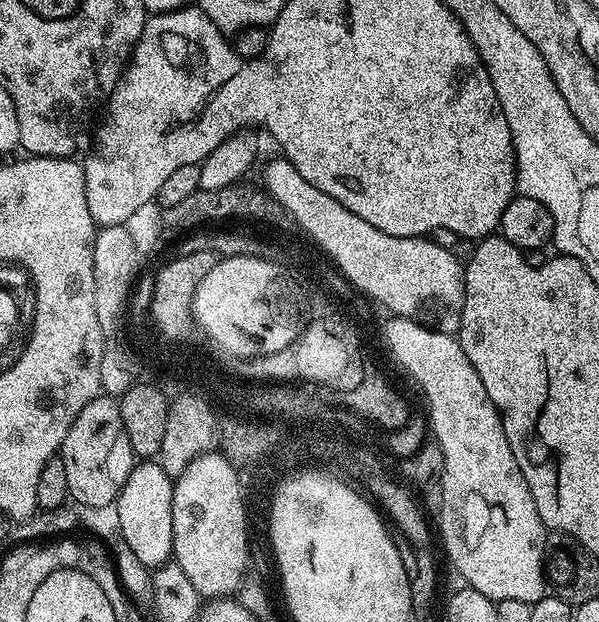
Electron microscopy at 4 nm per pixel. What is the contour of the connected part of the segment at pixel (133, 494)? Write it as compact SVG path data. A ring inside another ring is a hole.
M145 459L134 464L115 502L123 539L150 571L173 556L173 483L174 478L165 474L160 463Z

